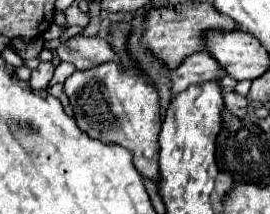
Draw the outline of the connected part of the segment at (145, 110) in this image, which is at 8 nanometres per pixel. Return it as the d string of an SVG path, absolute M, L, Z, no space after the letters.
M115 25L111 29L113 41L111 47L121 57L125 71L117 69L117 63L105 63L95 69L87 71L75 71L65 81L65 93L75 109L75 119L83 131L87 131L91 137L107 141L107 143L119 143L121 147L129 149L133 153L133 163L137 171L145 177L157 179L159 167L159 143L157 135L161 131L161 115L159 115L159 95L155 91L155 85L151 85L145 75L127 59L125 55L125 37L127 37L129 25Z

